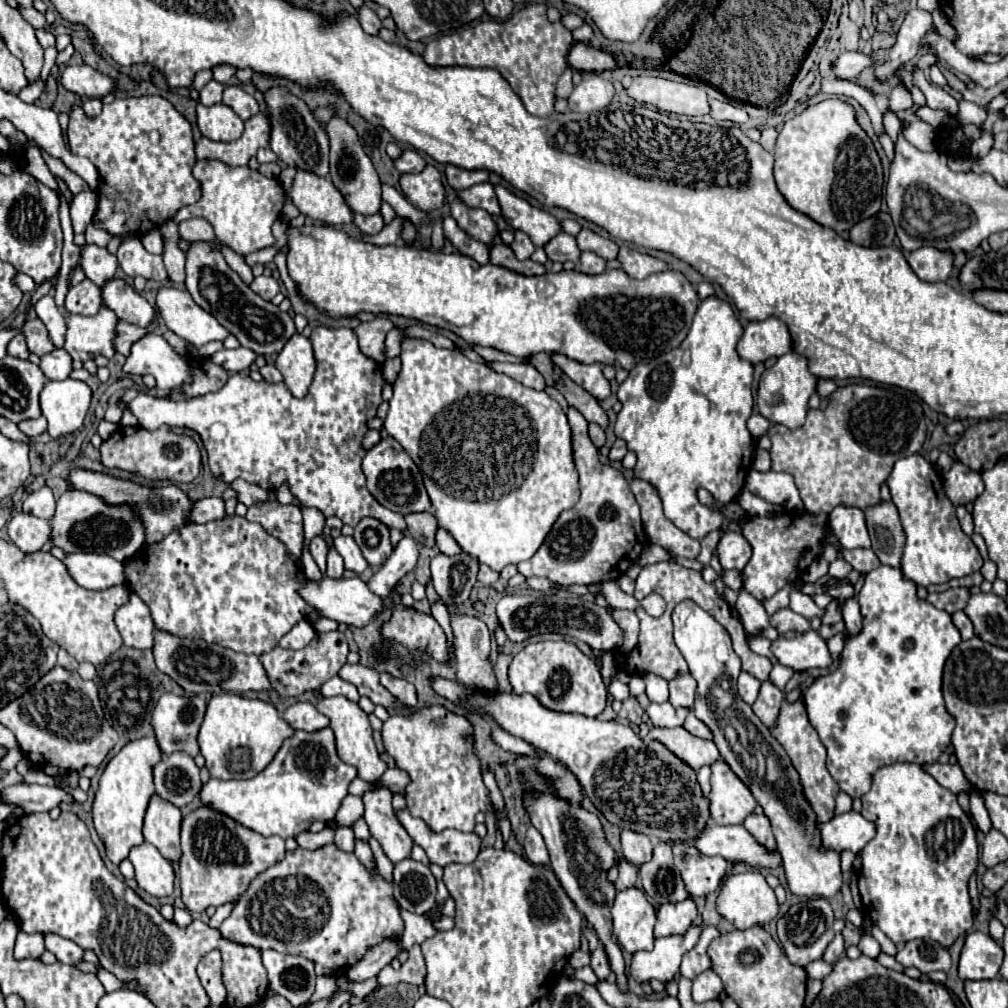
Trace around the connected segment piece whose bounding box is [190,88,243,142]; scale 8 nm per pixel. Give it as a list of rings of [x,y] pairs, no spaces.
[[[194,88],[190,89],[190,98],[197,102],[197,126],[205,138],[231,142],[243,134],[243,120],[229,106],[203,106],[199,102],[199,92]]]

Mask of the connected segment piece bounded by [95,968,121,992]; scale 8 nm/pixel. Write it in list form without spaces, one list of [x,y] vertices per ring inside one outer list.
[[[99,968],[99,970],[95,972],[95,976],[101,980],[101,984],[103,984],[103,988],[105,988],[107,992],[113,992],[113,990],[121,988],[121,982],[119,982],[111,972],[105,972],[103,968]]]

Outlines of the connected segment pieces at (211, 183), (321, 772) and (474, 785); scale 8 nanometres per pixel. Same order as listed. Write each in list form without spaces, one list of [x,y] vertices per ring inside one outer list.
[[[199,160],[193,166],[193,176],[199,180],[201,200],[193,206],[181,208],[173,218],[175,224],[189,218],[205,218],[213,226],[215,238],[237,254],[249,254],[273,246],[275,238],[271,234],[271,224],[281,214],[285,200],[283,186],[277,178],[267,178],[249,166],[231,168],[219,160]]]
[[[331,728],[319,732],[297,730],[295,736],[283,742],[271,764],[251,778],[253,782],[211,778],[203,784],[199,798],[203,806],[207,804],[215,812],[237,820],[237,824],[247,826],[261,836],[281,836],[287,840],[309,830],[315,820],[333,820],[341,800],[347,796],[349,782],[355,776],[357,770],[339,760]]]
[[[437,704],[433,708],[413,708],[407,714],[393,714],[383,724],[383,746],[395,758],[397,768],[409,772],[409,788],[405,788],[409,812],[425,820],[433,832],[447,828],[473,832],[479,812],[495,812],[481,778],[481,762],[473,748],[473,724],[465,716]]]

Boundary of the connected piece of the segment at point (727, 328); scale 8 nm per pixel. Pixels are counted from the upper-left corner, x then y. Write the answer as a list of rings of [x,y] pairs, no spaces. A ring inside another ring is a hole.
[[[709,296],[701,300],[687,338],[675,350],[653,358],[649,364],[637,364],[617,392],[623,408],[617,414],[615,434],[627,442],[629,450],[637,454],[635,476],[657,488],[663,500],[665,516],[695,540],[701,540],[715,528],[721,528],[725,520],[719,512],[721,506],[701,506],[695,490],[703,486],[715,496],[717,504],[725,504],[737,498],[735,494],[741,492],[745,476],[751,468],[753,436],[745,424],[753,412],[753,366],[747,360],[741,360],[735,350],[741,332],[743,326],[739,324],[731,304],[717,296]],[[685,352],[691,354],[689,364],[683,364]]]

